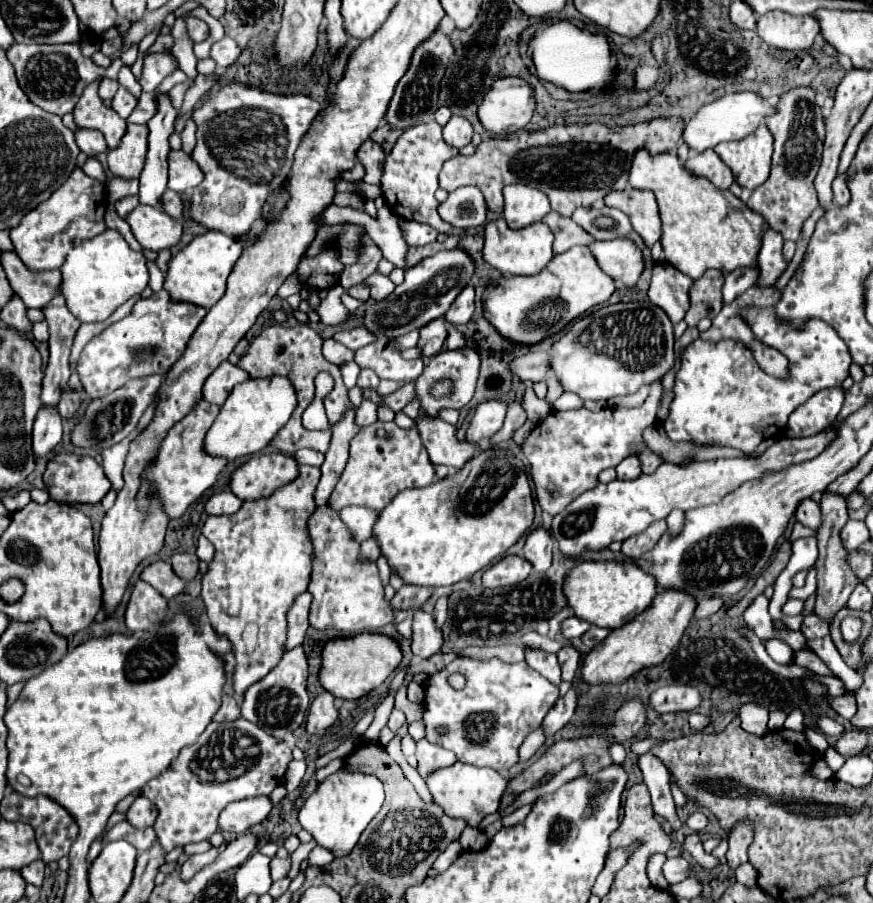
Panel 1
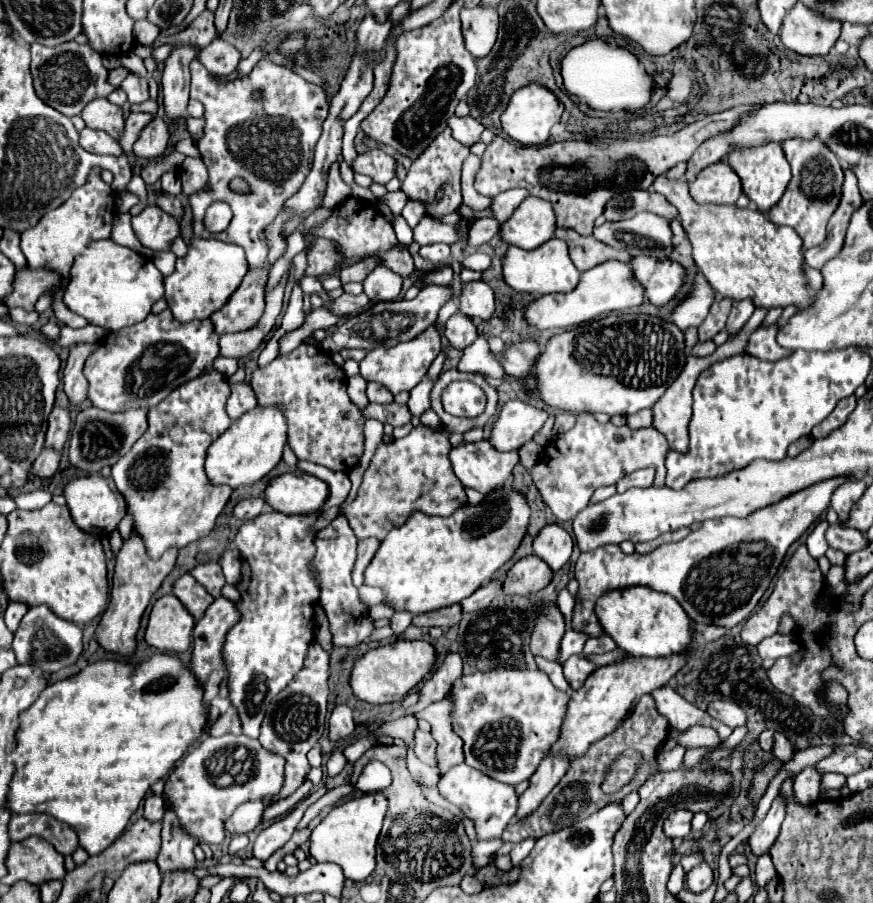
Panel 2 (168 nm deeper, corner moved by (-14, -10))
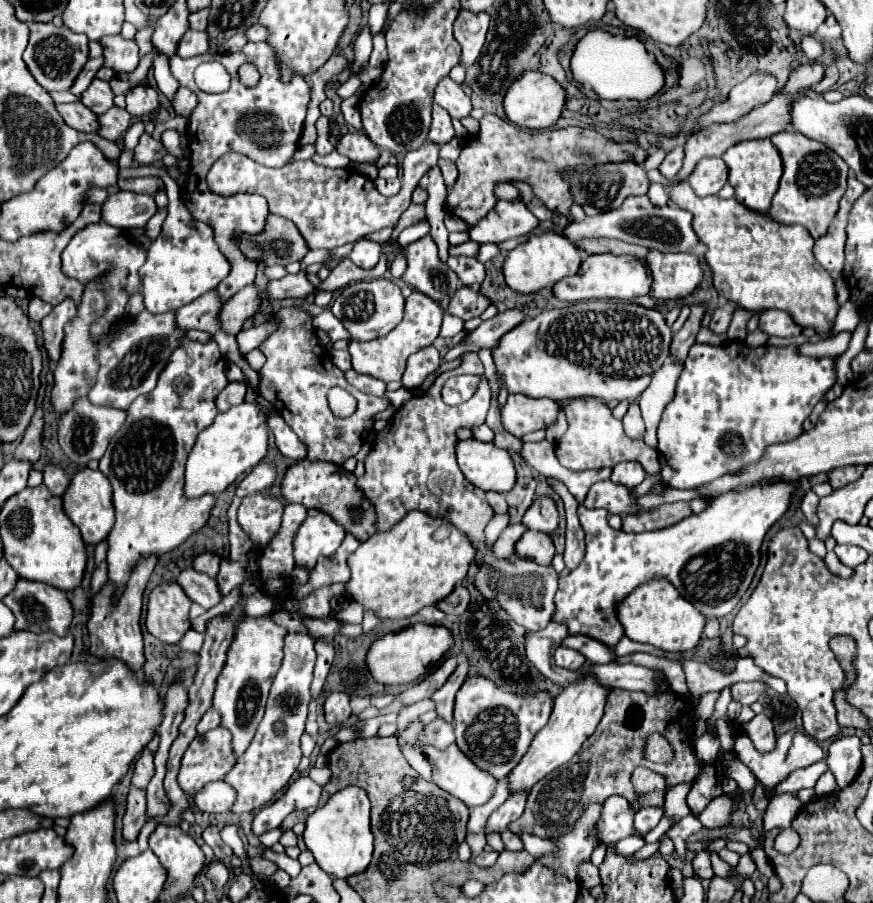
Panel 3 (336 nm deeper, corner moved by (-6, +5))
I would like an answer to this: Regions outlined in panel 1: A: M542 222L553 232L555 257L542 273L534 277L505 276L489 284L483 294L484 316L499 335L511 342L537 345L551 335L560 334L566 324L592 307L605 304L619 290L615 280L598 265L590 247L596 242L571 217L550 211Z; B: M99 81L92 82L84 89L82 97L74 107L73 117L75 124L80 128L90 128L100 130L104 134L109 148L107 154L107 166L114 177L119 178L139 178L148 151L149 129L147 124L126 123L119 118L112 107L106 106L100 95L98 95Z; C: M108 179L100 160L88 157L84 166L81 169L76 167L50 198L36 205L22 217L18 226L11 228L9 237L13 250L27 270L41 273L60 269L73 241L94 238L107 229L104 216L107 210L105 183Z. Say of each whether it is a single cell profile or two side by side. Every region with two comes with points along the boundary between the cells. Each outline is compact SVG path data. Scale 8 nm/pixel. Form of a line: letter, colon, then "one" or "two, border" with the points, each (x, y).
A: two, border (588, 247), (586, 245), (573, 246), (555, 255)
B: two, border (127, 123), (118, 145), (109, 149)
C: two, border (80, 169), (90, 177), (100, 179), (104, 183)

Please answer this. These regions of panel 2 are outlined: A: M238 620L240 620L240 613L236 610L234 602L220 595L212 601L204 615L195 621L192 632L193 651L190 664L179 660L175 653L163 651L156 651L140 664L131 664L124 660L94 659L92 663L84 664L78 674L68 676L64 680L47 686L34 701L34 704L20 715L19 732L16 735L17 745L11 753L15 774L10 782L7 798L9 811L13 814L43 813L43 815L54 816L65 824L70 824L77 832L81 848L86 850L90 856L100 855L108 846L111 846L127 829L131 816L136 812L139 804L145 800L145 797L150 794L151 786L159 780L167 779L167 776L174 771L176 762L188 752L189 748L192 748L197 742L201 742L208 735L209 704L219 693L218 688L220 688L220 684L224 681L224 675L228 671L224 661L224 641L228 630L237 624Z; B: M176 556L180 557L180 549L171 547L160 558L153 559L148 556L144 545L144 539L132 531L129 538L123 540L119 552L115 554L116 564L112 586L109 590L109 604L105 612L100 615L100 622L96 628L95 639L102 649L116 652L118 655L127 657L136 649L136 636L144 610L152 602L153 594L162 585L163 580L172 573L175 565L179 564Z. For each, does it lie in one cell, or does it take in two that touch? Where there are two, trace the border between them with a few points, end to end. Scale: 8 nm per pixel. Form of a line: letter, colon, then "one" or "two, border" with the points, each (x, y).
A: two, border (191, 663), (190, 667), (203, 686), (203, 698), (208, 704)
B: one

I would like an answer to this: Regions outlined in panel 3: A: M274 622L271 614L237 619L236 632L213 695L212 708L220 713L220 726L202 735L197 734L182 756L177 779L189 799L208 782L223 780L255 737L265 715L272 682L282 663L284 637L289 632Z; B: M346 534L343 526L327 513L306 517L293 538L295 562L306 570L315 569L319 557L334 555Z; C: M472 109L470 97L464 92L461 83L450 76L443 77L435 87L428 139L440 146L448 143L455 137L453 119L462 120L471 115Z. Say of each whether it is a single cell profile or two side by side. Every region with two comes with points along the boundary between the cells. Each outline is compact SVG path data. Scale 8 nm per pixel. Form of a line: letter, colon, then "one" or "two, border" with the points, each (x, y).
A: two, border (219, 726), (223, 726), (229, 732), (231, 749), (237, 757)
B: one
C: two, border (434, 102), (439, 104), (453, 118)

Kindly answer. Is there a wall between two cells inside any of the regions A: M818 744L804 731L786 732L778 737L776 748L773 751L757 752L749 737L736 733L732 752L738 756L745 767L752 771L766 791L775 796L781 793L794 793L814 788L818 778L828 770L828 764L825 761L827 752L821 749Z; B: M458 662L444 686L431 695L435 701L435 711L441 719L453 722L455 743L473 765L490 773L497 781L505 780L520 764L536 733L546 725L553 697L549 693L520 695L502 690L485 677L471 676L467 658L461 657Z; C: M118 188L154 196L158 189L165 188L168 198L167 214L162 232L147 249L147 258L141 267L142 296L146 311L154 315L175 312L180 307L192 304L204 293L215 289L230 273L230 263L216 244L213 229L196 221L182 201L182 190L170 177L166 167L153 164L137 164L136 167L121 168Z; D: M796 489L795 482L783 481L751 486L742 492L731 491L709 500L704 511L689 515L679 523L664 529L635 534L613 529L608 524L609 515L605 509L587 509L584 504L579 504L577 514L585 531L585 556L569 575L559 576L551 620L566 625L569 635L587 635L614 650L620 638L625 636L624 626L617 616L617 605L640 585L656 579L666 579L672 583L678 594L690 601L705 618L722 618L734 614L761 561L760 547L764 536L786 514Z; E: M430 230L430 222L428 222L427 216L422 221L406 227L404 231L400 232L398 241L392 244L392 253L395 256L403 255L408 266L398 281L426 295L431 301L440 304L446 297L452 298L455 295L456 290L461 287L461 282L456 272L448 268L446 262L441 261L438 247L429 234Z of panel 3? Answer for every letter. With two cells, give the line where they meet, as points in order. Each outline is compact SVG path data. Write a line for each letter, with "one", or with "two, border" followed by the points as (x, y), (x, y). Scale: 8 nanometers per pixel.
A: two, border (824, 760), (817, 760), (807, 766), (793, 770), (771, 792)
B: two, border (469, 674), (459, 686), (454, 697), (452, 707), (453, 721)
C: two, border (119, 179), (133, 176), (155, 176), (162, 181), (164, 187)
D: one
E: two, border (428, 234), (404, 245), (399, 244), (397, 241)

